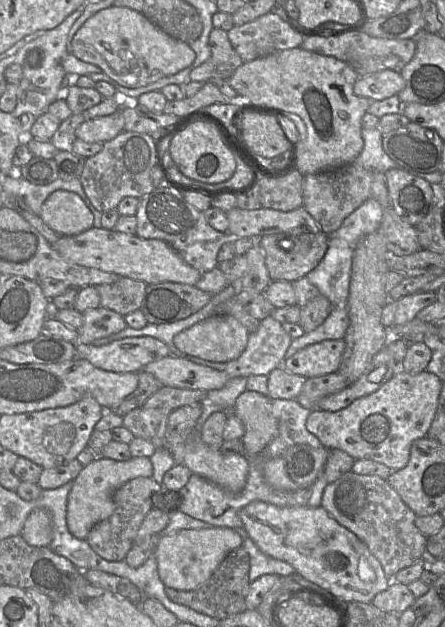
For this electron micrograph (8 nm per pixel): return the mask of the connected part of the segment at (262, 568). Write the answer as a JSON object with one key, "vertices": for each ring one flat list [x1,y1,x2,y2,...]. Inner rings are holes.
{"vertices":[[244,530,236,531,241,536,243,540,242,546,248,552,250,557,250,582,255,581,257,578,265,574,291,576,292,574,296,573,294,567,289,563,264,554,255,545,253,540,247,536]]}

